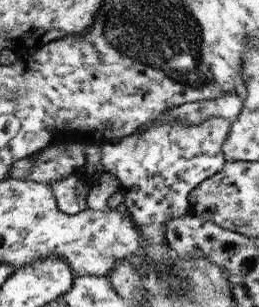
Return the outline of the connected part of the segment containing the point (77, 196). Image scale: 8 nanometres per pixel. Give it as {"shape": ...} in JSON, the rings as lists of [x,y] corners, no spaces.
{"shape":[[[63,178],[63,180],[51,181],[49,185],[61,212],[75,215],[87,209],[85,189],[90,186],[84,186],[81,180],[77,182],[77,178]]]}

